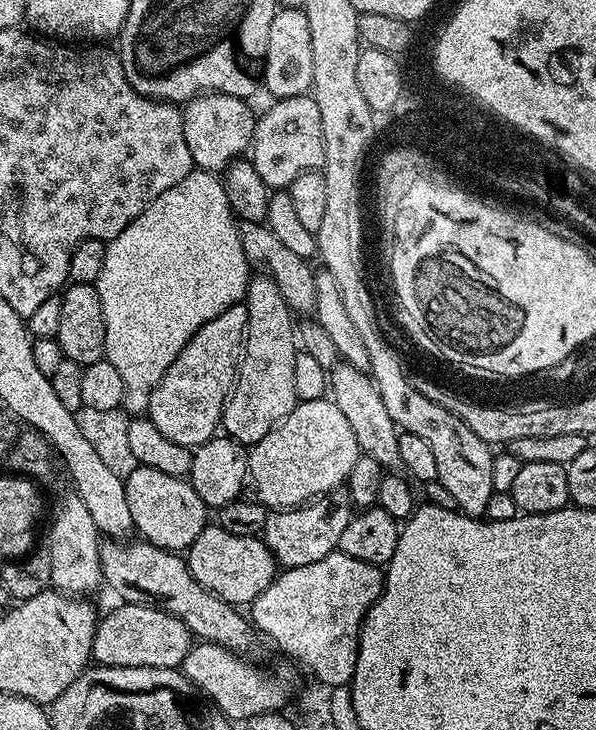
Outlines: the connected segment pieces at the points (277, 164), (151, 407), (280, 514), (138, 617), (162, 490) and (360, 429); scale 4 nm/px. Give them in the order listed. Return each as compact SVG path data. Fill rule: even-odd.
M310 94L291 96L285 100L273 99L272 105L263 113L257 115L252 143L250 145L250 159L254 170L266 182L269 190L286 190L303 172L315 172L324 167L324 135L322 134L322 114L318 111L318 102Z
M244 303L230 306L230 310L222 310L218 318L198 329L190 342L186 342L182 354L174 358L170 370L166 370L162 382L158 382L150 394L146 413L154 426L170 438L170 442L195 450L217 435L222 424L224 402L236 383L247 327Z
M341 486L299 507L269 511L262 539L264 545L276 555L277 565L281 569L306 566L339 549L342 530L346 530L353 515L352 499L348 497L347 487Z
M117 603L113 612L99 617L92 660L106 666L154 666L180 668L194 643L194 637L182 621L151 604Z
M137 466L132 473L123 477L123 481L126 490L126 506L130 506L132 527L143 539L150 541L154 546L165 548L167 552L183 553L192 545L194 538L202 534L202 530L209 523L210 509L202 502L202 498L198 498L194 486L187 479L162 474L162 470L150 470Z
M337 363L330 372L330 399L350 422L350 429L354 430L361 453L374 458L379 464L383 464L385 469L395 469L398 464L400 432L390 418L386 405L382 403L382 394L378 394L378 386L373 382L371 375L348 363Z

